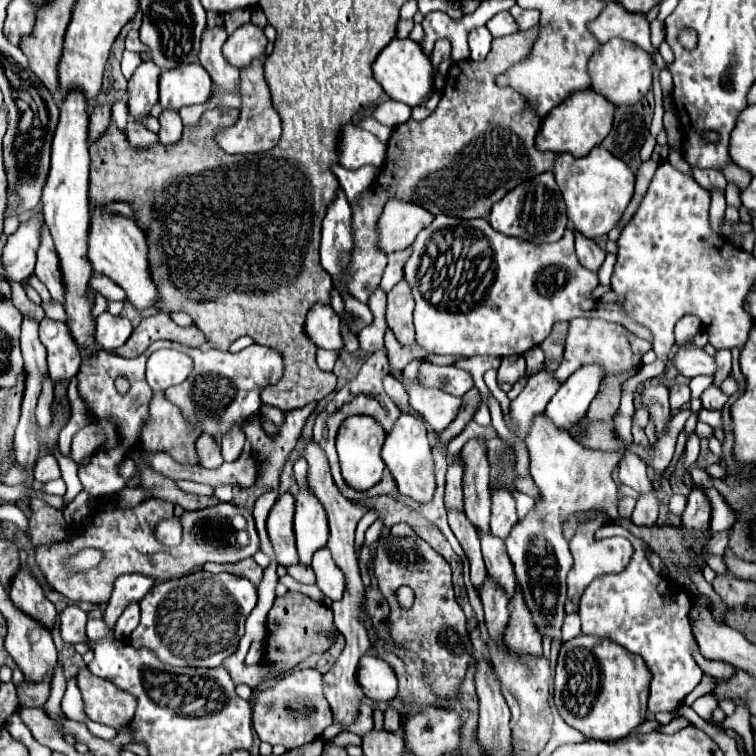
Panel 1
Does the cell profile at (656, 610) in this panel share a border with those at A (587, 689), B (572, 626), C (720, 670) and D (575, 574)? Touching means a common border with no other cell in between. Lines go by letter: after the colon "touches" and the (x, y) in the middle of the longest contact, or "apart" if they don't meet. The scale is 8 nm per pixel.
A: touches (631, 653)
B: touches (581, 621)
C: touches (695, 659)
D: touches (604, 538)

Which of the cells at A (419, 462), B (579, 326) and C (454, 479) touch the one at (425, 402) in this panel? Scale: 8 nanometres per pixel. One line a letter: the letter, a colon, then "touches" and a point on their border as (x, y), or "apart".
A: touches (422, 420)
B: apart
C: apart

